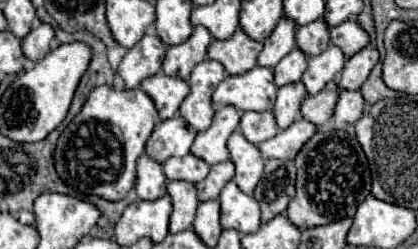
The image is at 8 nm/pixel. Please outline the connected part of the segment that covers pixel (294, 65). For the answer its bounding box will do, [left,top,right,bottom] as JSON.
[274,48,308,86]

